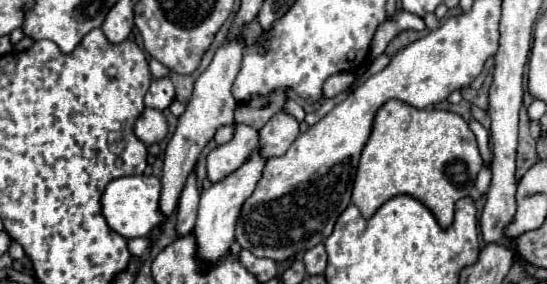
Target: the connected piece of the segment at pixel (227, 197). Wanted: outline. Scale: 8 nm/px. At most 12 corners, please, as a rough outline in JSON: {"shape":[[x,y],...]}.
{"shape":[[257,150],[201,192],[193,232],[205,264],[235,240],[243,202],[261,180]]}

